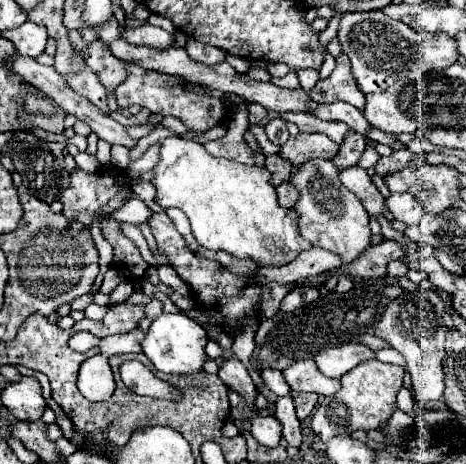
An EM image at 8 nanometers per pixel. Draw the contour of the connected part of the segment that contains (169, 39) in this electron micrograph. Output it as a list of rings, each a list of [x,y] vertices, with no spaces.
[[[150,24],[132,28],[132,30],[124,30],[122,38],[126,38],[130,44],[150,46],[154,50],[166,50],[174,44],[174,36],[170,32],[166,32],[158,26],[150,26]]]

